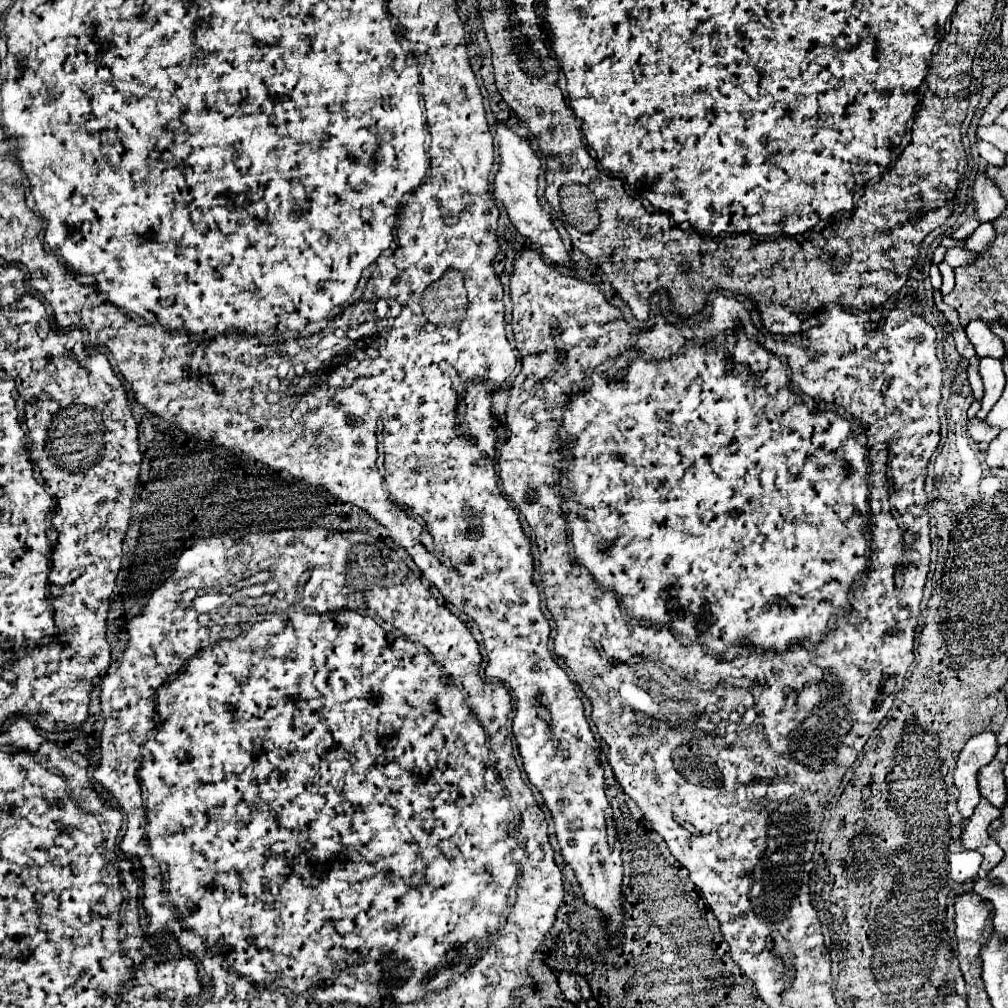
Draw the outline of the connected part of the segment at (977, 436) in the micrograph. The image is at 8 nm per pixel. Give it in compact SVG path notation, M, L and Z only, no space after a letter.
M970 422L968 432L976 442L986 442L986 444L990 444L998 436L998 430L986 426L984 422Z

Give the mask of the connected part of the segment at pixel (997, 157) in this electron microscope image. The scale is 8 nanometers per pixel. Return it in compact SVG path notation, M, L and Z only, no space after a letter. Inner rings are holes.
M976 140L976 146L978 146L980 156L982 156L986 162L990 162L990 164L994 164L994 166L1000 166L1000 164L1004 162L1004 152L1000 152L996 146L992 146L992 144L984 142L984 140Z

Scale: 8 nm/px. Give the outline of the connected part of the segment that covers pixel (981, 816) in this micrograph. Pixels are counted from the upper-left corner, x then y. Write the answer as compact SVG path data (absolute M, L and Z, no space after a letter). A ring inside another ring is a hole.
M982 798L980 804L976 806L976 810L974 810L970 822L966 824L966 828L962 832L962 844L964 844L964 848L976 850L976 852L980 852L984 856L984 860L982 860L982 870L984 872L992 870L1004 858L1002 848L988 834L990 820L994 820L998 816L1000 816L1000 810L994 808L990 802L986 802Z

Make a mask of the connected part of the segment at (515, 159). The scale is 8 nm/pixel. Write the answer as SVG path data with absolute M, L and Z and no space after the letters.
M508 120L496 122L496 134L498 134L498 150L500 150L500 170L494 176L494 198L506 208L510 222L514 224L514 228L528 238L534 246L538 246L538 250L552 262L570 262L568 252L560 240L560 234L556 232L550 214L546 210L542 210L542 206L538 204L536 198L536 176L540 170L540 158L536 156L536 152L530 146L530 140L518 136Z

